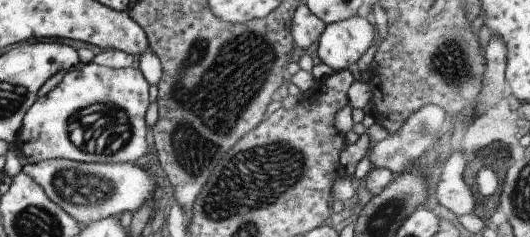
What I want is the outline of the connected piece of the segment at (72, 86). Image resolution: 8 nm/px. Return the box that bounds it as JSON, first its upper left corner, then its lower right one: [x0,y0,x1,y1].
[17,63,151,164]

